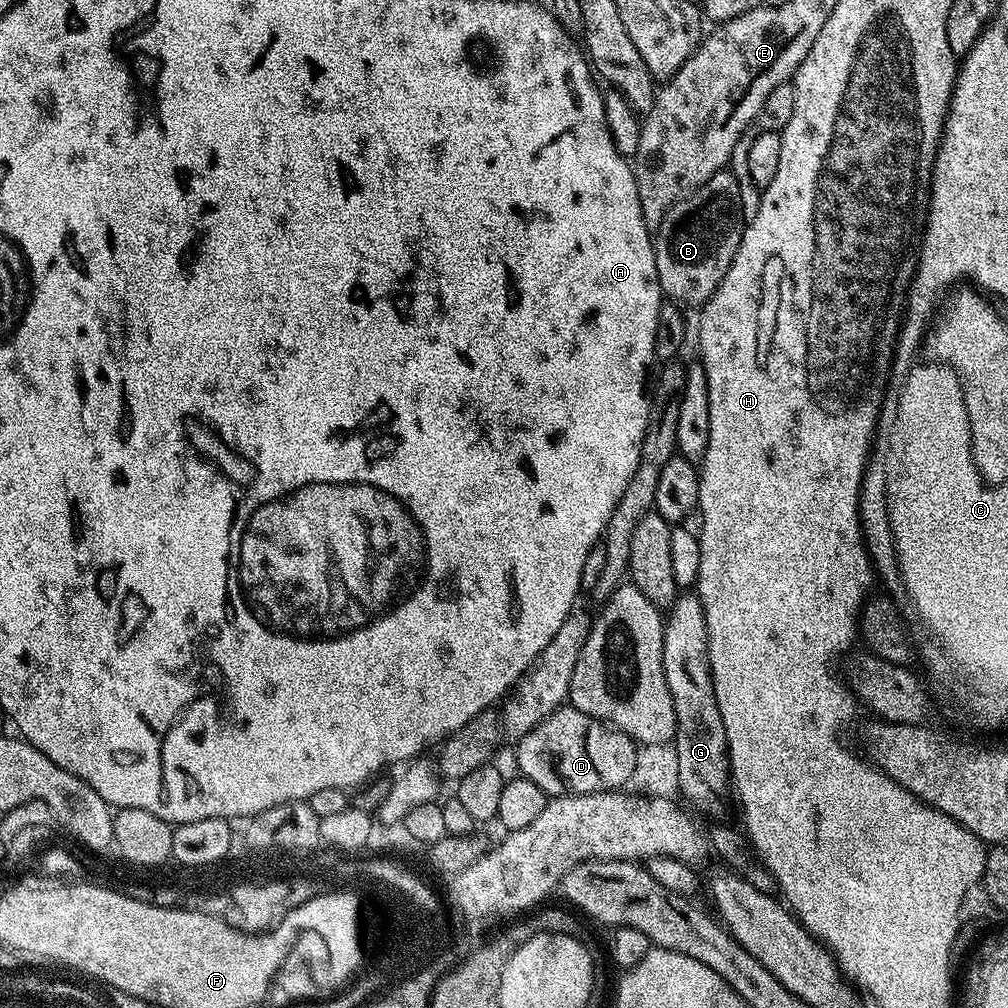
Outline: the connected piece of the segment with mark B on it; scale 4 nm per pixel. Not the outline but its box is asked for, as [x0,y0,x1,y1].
[654,170,746,306]

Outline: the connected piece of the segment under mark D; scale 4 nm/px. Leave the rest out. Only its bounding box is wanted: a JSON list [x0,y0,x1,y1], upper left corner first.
[515,706,636,798]

